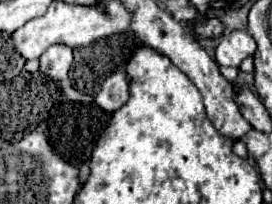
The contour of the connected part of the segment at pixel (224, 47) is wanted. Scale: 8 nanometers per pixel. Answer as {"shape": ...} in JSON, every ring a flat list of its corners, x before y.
{"shape":[[232,31,220,37,216,47,216,61,222,67,238,67,246,57,254,55,256,41,246,31]]}

